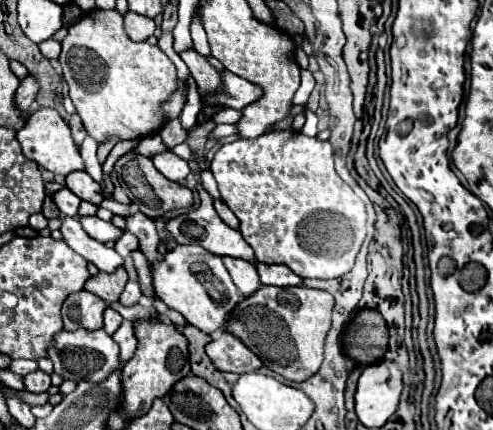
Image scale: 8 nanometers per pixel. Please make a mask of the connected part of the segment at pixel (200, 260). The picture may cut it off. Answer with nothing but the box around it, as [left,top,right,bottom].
[151,244,241,334]

